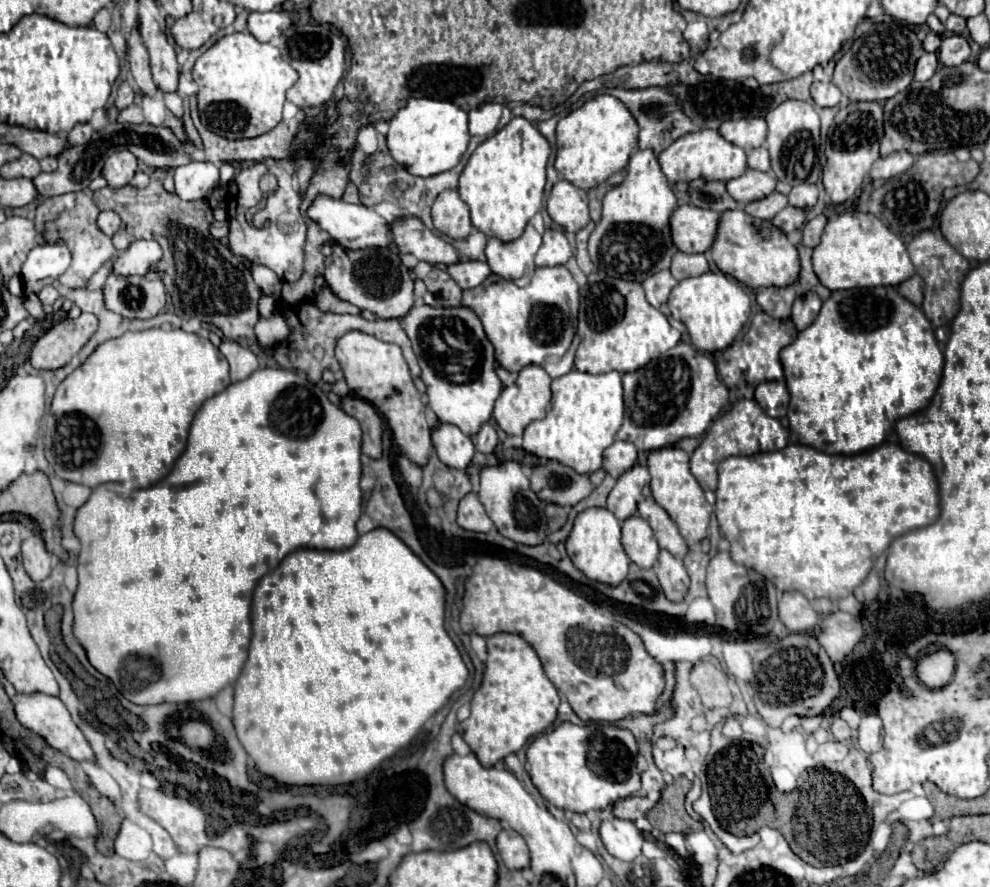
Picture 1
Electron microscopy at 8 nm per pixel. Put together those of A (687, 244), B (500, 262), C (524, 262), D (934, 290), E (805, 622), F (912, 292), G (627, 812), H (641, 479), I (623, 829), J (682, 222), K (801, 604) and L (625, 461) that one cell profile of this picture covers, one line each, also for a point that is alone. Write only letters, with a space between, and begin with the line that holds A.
A J
B C
D
E K
F
G
H
I
L

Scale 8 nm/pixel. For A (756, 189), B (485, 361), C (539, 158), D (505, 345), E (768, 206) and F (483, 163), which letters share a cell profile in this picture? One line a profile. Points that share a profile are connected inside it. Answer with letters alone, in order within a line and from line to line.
A
B
C F
D
E

